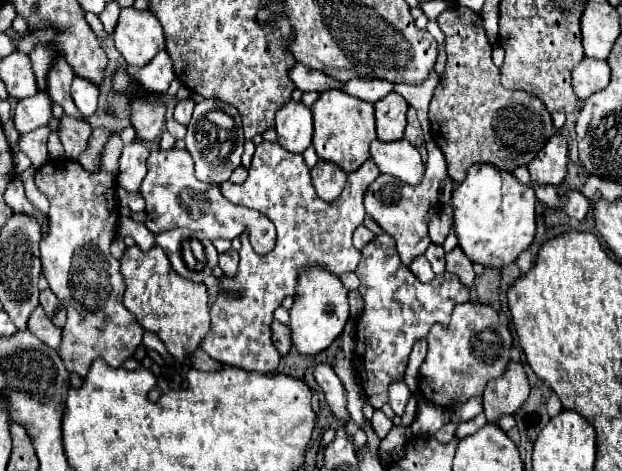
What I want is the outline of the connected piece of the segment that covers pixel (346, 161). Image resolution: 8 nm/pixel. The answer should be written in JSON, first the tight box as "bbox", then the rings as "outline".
{"bbox":[312,89,378,173],"outline":[[[332,89],[324,91],[320,99],[312,105],[312,115],[314,115],[312,145],[316,147],[320,159],[340,165],[346,173],[356,171],[366,159],[370,159],[370,143],[378,139],[372,103],[352,97],[340,89]]]}

